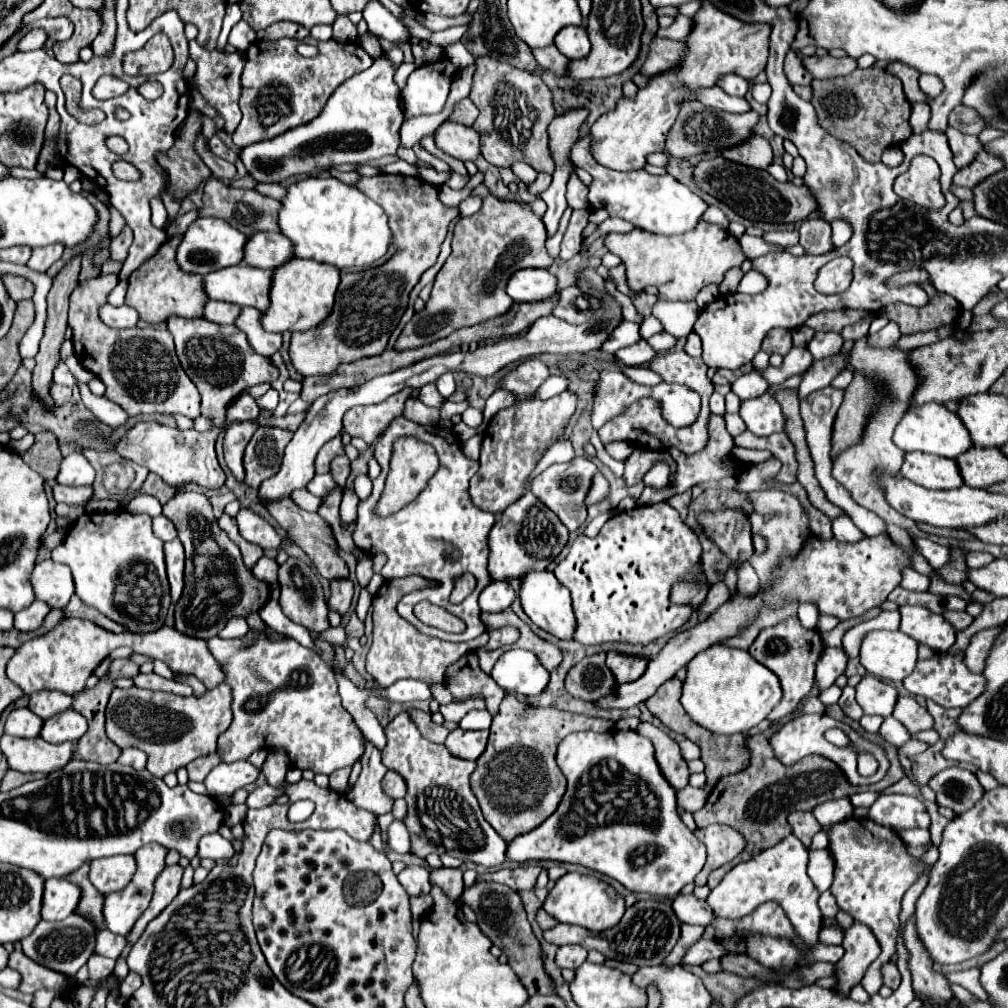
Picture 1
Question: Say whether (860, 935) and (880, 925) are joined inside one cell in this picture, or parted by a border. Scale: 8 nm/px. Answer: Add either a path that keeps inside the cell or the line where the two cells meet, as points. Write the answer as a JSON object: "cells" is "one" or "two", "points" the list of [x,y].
{"cells":"two","points":[[855,921],[865,924],[870,928],[881,948],[880,956],[866,970],[860,983]]}

